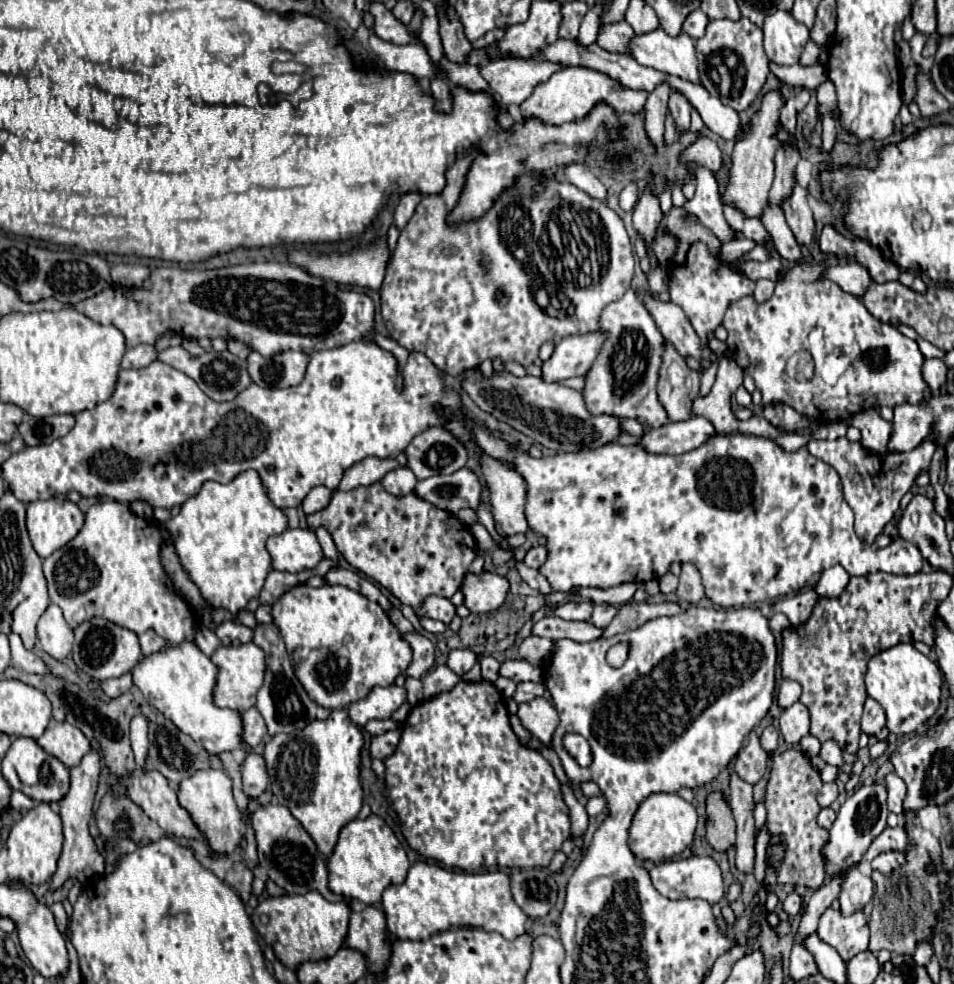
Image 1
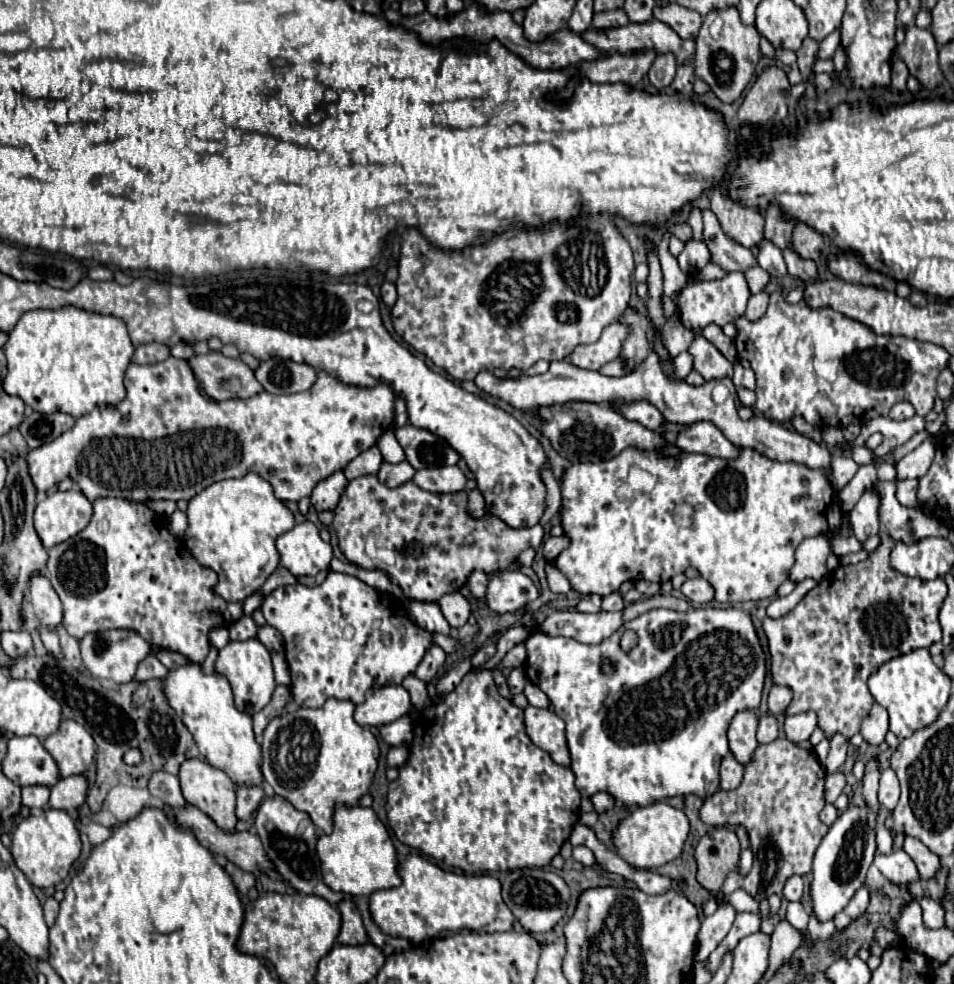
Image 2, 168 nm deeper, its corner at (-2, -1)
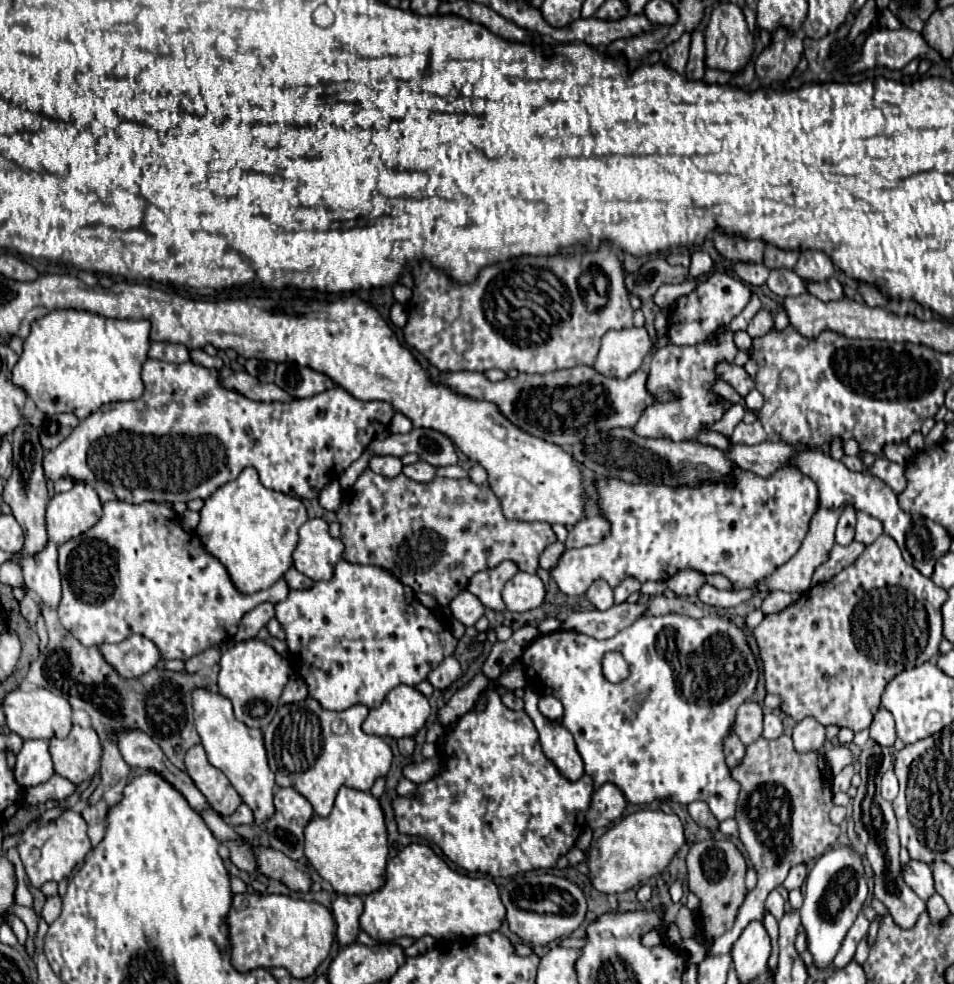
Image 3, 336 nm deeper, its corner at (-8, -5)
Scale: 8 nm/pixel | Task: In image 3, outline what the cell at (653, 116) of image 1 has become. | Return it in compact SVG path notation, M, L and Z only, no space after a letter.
M685 32L677 42L673 42L661 52L661 62L667 68L675 70L677 74L683 74L687 58L689 58L689 46L691 46L691 32Z

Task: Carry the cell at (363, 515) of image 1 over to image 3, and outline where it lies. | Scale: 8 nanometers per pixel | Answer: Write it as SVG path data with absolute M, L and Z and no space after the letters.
M365 470L357 482L343 492L337 520L341 524L341 542L345 546L343 560L351 564L385 568L397 580L411 586L415 594L423 592L433 596L439 606L449 606L449 602L467 588L467 582L473 574L499 566L505 560L515 562L523 572L535 574L541 552L557 540L551 524L547 522L507 520L489 484L477 486L469 478L437 478L429 484L419 484L405 474L389 480L373 474L373 470Z

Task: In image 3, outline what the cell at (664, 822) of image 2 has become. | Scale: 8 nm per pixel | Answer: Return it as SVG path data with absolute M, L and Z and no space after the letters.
M639 810L629 814L589 848L589 870L593 874L593 886L605 894L625 892L635 884L641 884L663 872L683 844L683 822L677 814L665 814L661 810Z

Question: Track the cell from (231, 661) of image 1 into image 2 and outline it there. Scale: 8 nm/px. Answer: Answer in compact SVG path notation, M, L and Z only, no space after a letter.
M251 638L245 642L229 642L225 648L221 648L217 662L215 662L215 672L229 680L231 690L233 690L233 698L235 698L235 706L243 714L253 716L269 704L273 690L275 690L273 666L271 666L269 650L257 638Z

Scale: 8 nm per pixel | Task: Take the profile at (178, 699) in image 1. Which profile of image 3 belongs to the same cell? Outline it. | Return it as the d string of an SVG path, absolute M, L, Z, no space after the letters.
M193 688L193 718L195 728L201 738L201 746L207 752L209 762L221 770L231 786L239 792L243 802L253 810L255 824L263 824L273 812L273 788L275 774L267 766L267 754L263 746L263 734L257 728L249 728L239 722L233 714L233 704L229 698L207 688Z

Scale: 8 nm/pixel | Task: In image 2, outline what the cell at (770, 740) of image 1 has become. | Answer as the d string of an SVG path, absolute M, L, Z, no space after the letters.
M771 714L761 716L759 718L759 730L757 730L757 742L767 744L767 742L773 742L775 738L777 738L777 720Z

